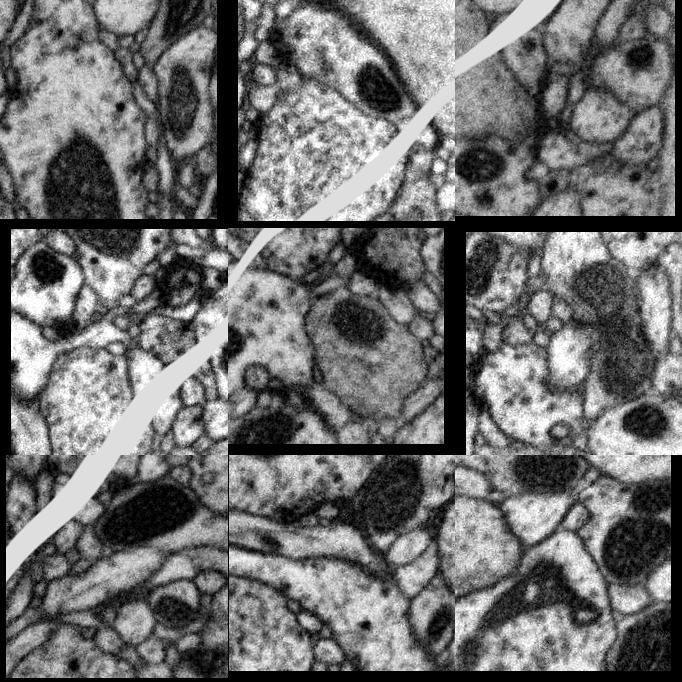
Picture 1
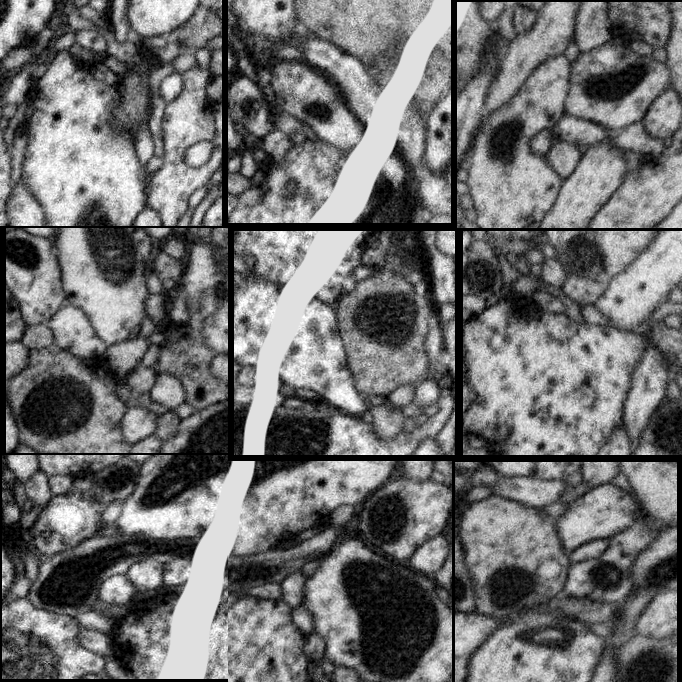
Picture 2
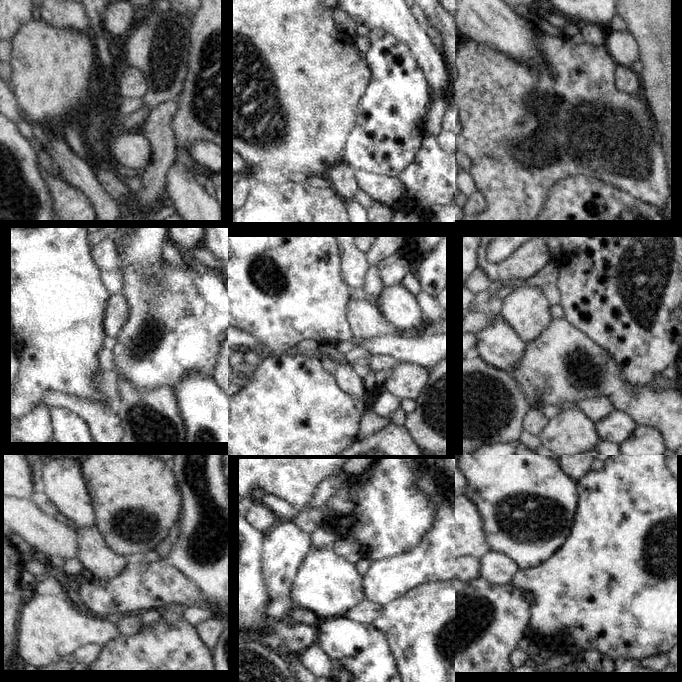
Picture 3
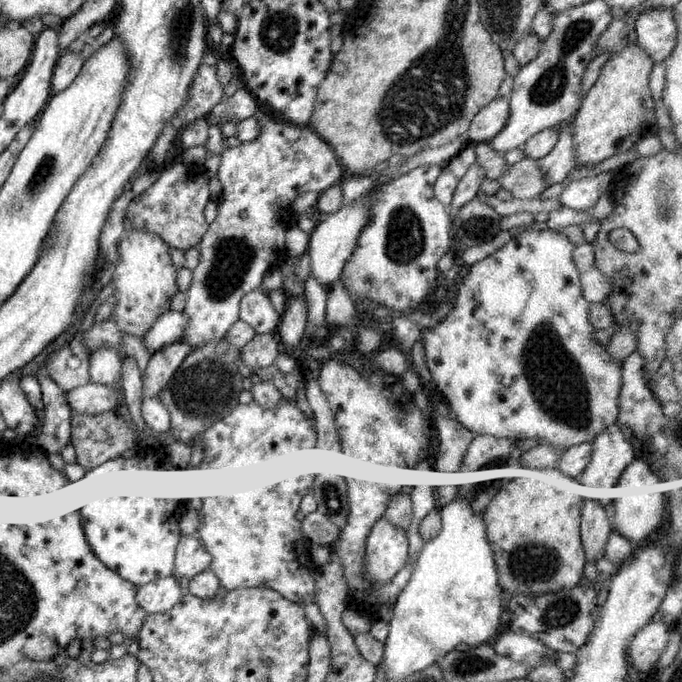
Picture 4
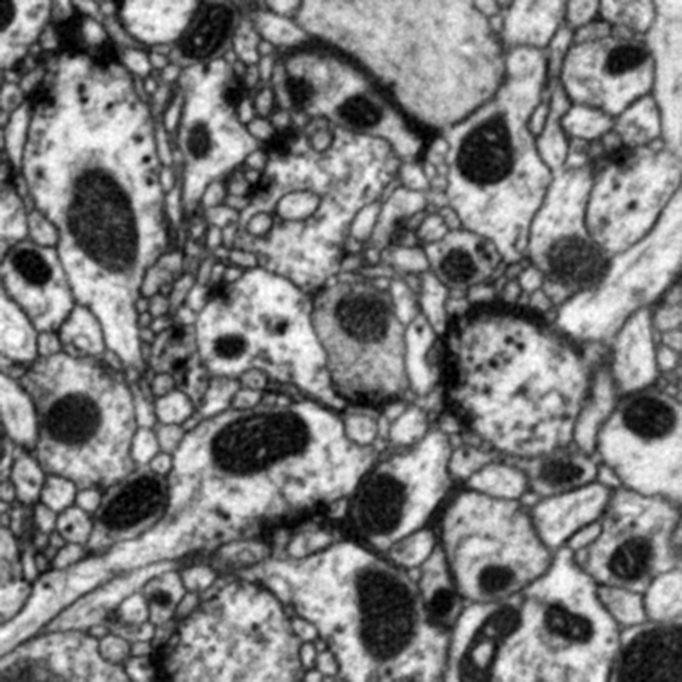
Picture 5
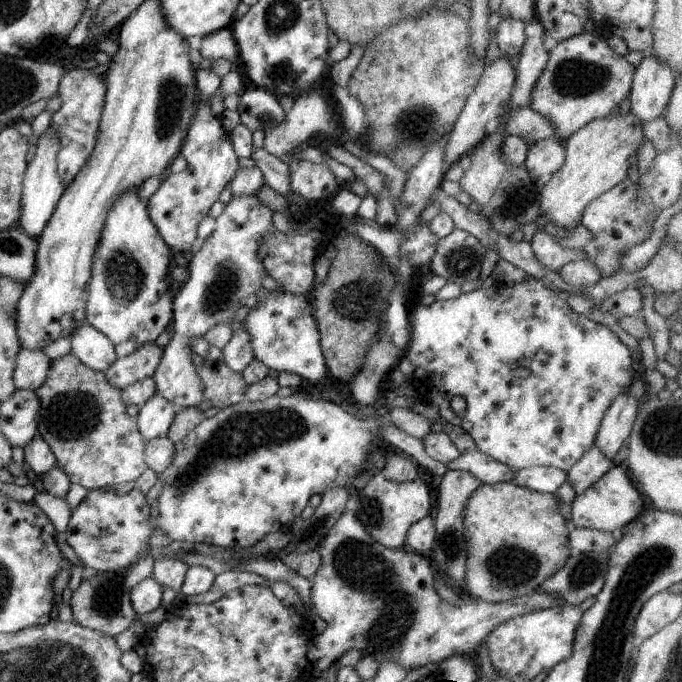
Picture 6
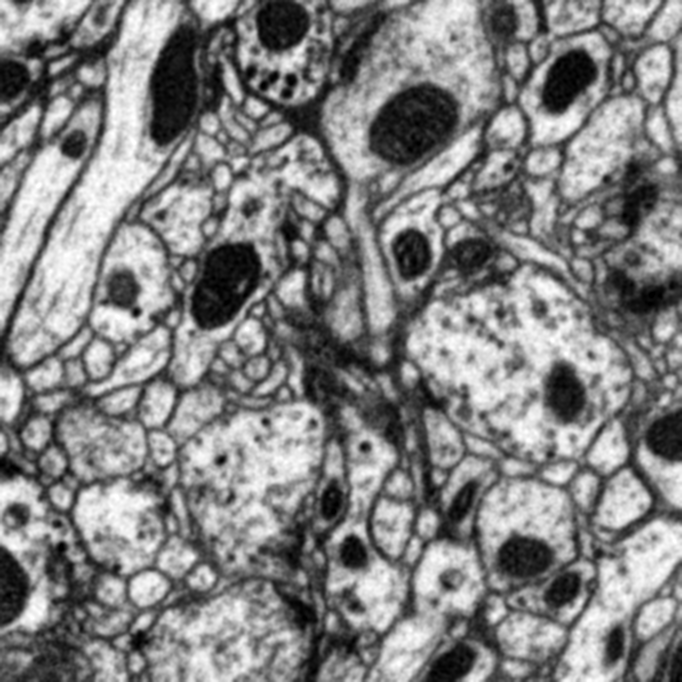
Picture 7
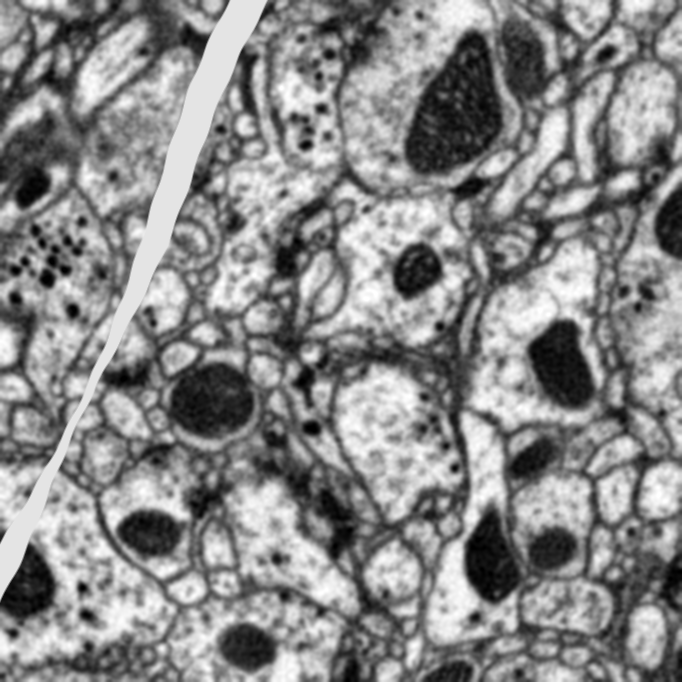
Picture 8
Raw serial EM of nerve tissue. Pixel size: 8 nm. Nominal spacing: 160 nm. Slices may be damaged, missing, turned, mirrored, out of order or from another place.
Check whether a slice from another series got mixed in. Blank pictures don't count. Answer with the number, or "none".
none

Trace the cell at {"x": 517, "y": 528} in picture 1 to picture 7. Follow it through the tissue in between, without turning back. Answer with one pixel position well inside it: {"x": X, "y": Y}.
{"x": 624, "y": 499}

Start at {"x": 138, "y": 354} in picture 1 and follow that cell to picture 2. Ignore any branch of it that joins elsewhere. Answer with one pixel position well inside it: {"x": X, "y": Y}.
{"x": 87, "y": 177}

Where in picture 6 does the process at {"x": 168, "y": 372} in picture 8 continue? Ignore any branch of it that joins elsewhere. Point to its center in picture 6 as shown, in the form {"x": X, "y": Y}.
{"x": 155, "y": 415}

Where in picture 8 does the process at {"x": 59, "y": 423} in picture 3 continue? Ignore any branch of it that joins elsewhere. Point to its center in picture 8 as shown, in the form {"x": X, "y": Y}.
{"x": 622, "y": 449}

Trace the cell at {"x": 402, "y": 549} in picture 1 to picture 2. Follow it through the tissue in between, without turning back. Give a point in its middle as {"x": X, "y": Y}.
{"x": 430, "y": 556}

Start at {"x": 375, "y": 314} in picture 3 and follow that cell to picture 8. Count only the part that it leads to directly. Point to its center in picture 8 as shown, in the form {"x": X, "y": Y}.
{"x": 328, "y": 300}

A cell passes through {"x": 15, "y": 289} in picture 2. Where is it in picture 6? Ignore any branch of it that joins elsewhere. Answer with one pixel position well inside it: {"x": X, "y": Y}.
{"x": 10, "y": 253}

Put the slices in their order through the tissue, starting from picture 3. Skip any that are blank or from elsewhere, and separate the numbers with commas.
3, 8, 4, 7, 6, 2, 5, 1

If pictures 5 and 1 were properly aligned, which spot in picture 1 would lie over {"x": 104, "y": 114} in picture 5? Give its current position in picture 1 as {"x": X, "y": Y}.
{"x": 92, "y": 104}

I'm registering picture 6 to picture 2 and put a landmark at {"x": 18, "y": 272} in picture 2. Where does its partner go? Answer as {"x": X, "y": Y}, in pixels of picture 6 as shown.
{"x": 25, "y": 279}

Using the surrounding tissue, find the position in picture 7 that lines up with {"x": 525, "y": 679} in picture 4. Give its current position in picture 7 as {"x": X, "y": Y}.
{"x": 524, "y": 662}

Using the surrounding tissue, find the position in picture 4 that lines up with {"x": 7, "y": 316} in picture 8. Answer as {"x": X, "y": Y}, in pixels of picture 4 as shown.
{"x": 14, "y": 308}

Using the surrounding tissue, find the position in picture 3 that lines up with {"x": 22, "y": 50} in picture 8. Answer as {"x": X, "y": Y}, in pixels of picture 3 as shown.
{"x": 632, "y": 50}

